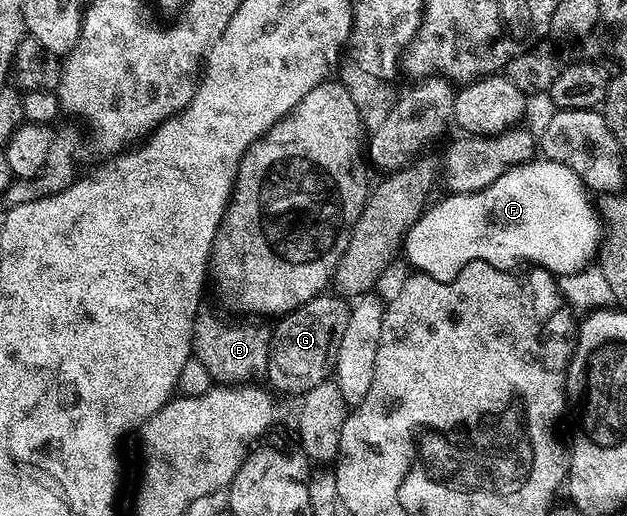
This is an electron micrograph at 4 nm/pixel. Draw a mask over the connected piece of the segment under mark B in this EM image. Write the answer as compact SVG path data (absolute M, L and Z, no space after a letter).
M208 309L202 310L197 316L195 325L193 326L193 355L199 361L203 361L203 365L207 365L207 373L211 373L211 377L221 385L243 385L257 379L266 374L269 370L269 346L273 340L273 327L268 322L252 323L249 319L224 319L221 315L216 315Z

